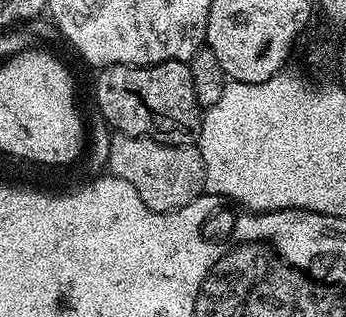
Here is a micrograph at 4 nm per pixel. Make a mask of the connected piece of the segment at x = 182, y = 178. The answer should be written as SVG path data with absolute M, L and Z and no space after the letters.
M112 133L107 146L110 173L137 188L137 196L145 200L151 210L167 214L170 210L185 208L194 198L204 193L205 164L198 145L170 146L156 138L135 138L132 134Z

